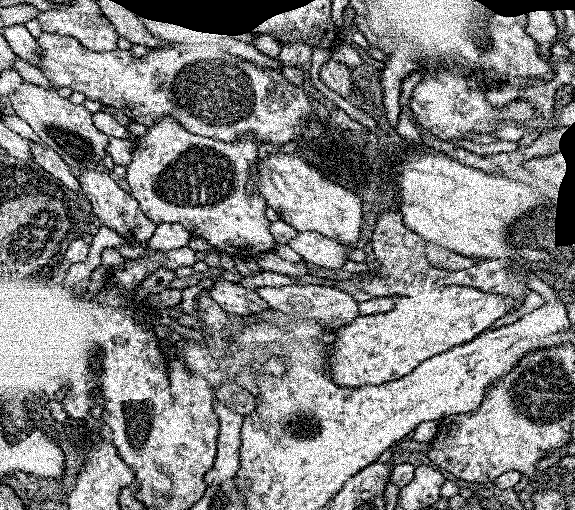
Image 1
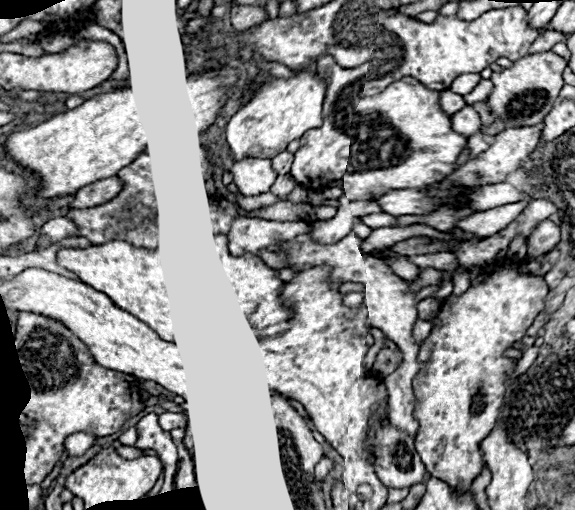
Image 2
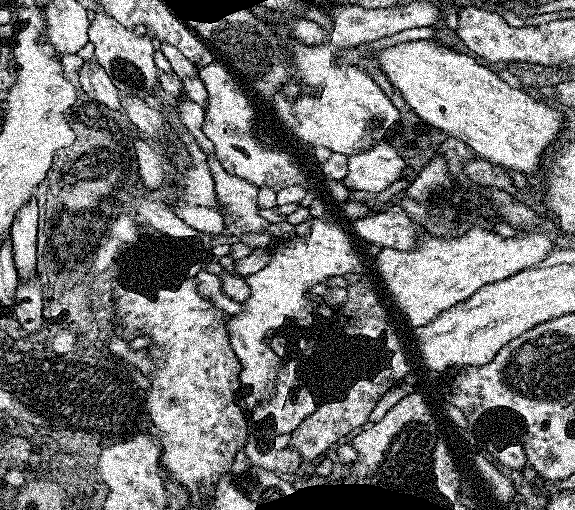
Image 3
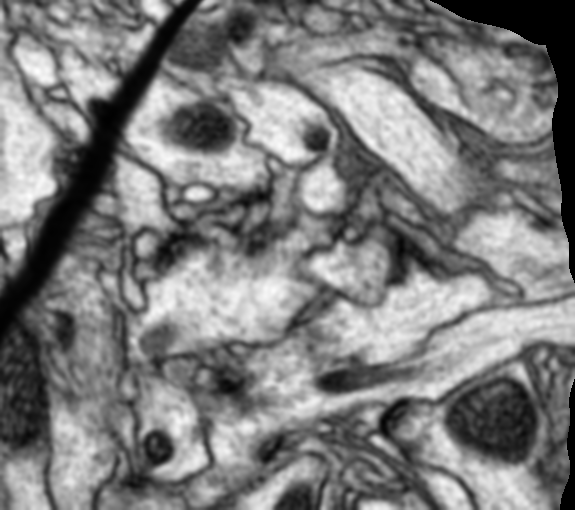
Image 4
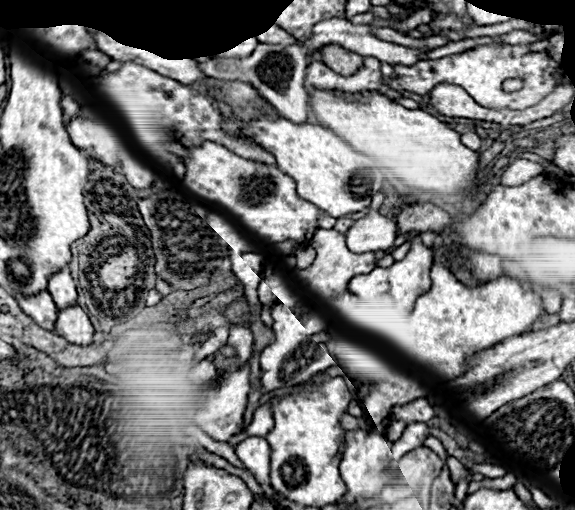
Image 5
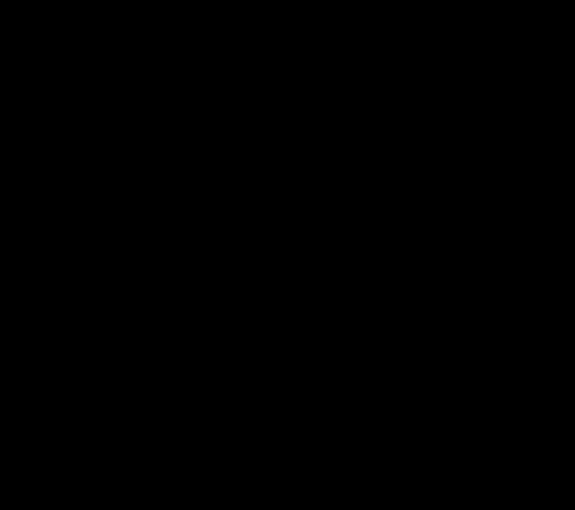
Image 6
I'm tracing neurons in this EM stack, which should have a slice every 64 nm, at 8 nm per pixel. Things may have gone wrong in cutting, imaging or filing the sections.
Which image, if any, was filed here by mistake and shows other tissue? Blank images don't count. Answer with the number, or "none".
none

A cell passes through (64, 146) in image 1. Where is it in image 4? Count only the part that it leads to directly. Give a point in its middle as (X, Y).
(99, 93)

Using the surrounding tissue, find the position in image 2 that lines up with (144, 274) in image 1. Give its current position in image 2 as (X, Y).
(448, 235)

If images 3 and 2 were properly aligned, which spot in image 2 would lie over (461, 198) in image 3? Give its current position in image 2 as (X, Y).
(133, 210)

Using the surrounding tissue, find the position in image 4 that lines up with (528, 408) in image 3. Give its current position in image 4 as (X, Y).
(478, 456)

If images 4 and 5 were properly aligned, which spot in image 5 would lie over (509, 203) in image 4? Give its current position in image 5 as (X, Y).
(528, 171)

